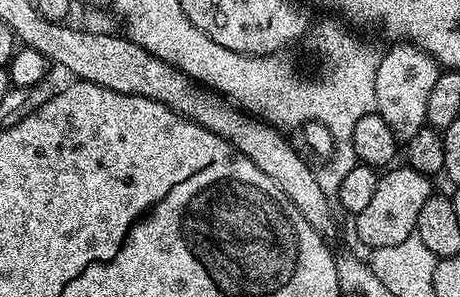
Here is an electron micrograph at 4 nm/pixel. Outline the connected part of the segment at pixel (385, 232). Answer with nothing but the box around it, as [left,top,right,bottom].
[353,165,432,249]

